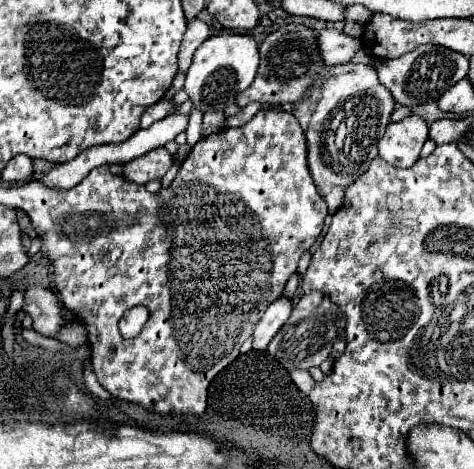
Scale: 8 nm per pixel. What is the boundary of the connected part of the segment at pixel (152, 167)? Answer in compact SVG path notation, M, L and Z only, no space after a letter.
M181 146L179 152L175 156L171 156L165 148L155 148L153 152L147 152L145 156L139 156L137 160L129 160L129 164L123 164L123 176L133 180L133 182L139 182L139 184L147 184L149 180L153 178L161 178L169 166L175 162L175 160L181 160L189 154L189 146Z

